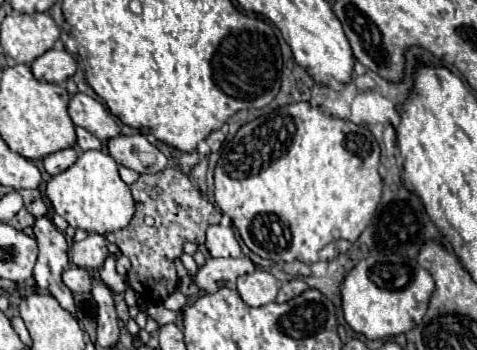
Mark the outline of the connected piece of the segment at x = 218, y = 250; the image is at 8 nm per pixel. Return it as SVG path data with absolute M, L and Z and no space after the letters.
M210 225L206 231L206 247L212 257L240 257L240 243L234 237L234 231L224 225Z

